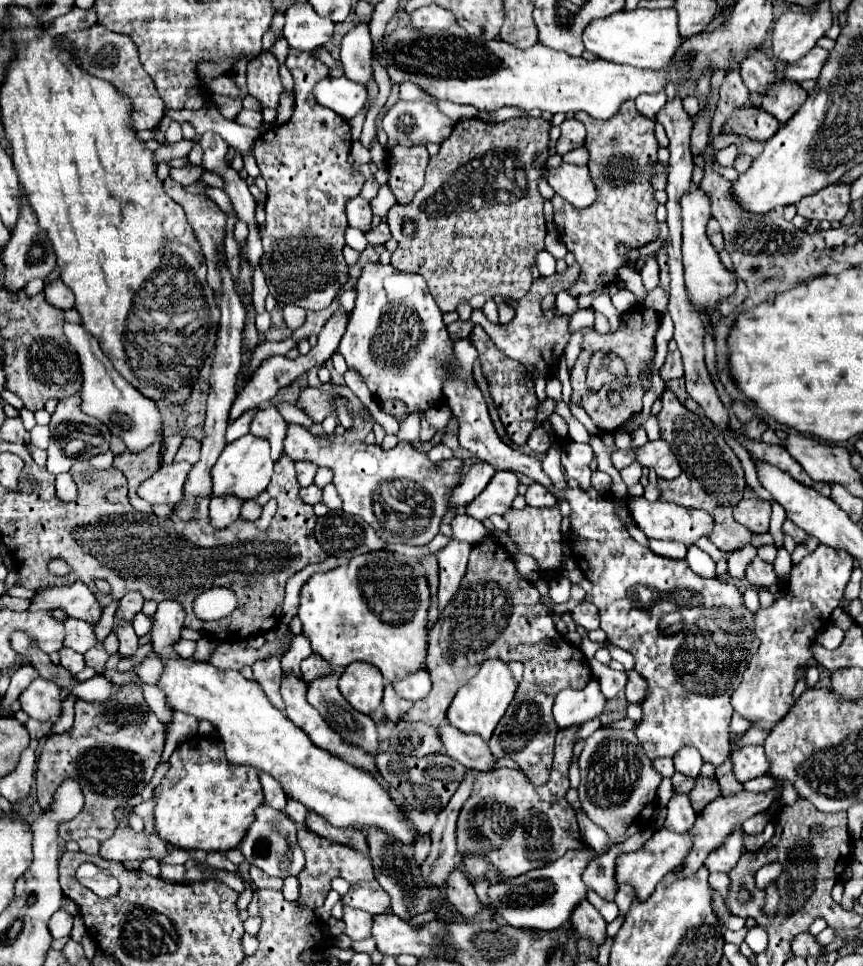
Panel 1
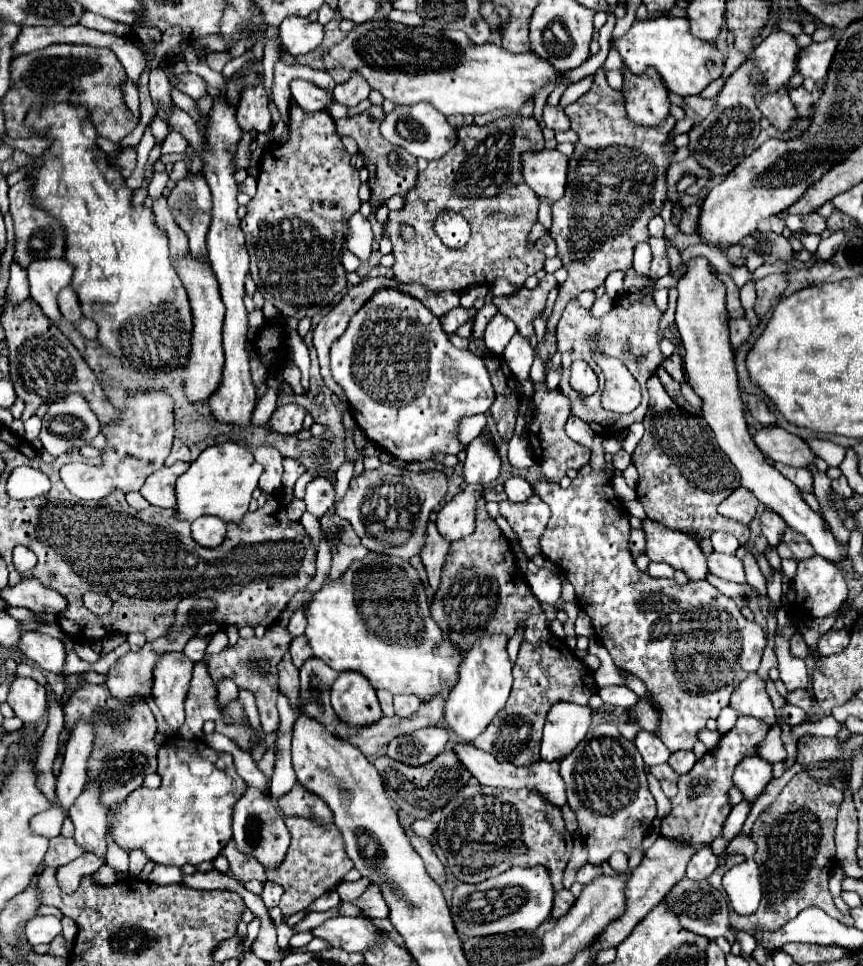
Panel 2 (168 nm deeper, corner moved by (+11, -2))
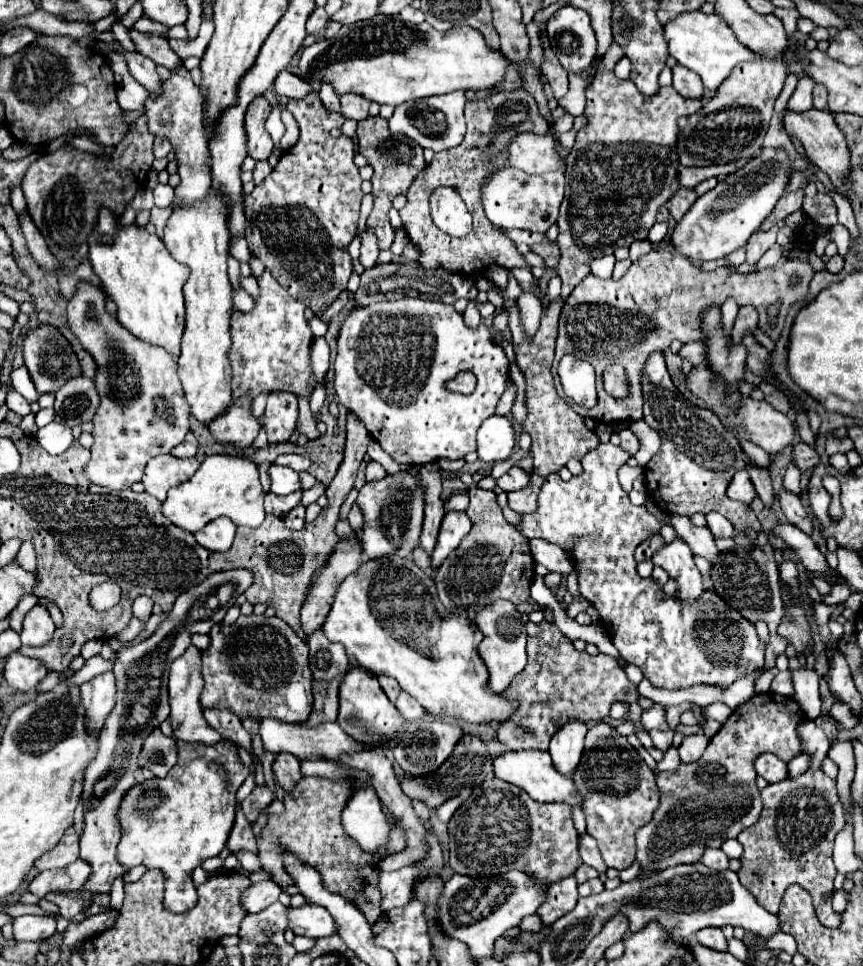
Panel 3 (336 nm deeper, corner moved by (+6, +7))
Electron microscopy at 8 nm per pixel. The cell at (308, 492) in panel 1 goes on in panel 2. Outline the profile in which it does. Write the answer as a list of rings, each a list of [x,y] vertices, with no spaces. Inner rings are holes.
[[[296,498],[286,506],[286,512],[288,512],[290,522],[300,522],[300,518],[302,518],[304,510],[306,510],[306,504],[304,504],[302,500],[296,500]]]

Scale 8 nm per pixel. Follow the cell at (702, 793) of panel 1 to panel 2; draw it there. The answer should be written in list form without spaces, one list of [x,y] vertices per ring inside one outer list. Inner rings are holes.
[[[738,716],[736,726],[720,738],[718,746],[714,750],[708,750],[688,774],[682,774],[678,778],[678,794],[670,800],[672,812],[662,820],[660,836],[696,846],[710,846],[716,838],[720,838],[724,822],[732,810],[728,792],[734,786],[734,768],[736,764],[740,764],[740,760],[748,756],[758,756],[756,748],[766,738],[768,730],[770,726],[764,724],[764,720],[756,720],[752,716]]]

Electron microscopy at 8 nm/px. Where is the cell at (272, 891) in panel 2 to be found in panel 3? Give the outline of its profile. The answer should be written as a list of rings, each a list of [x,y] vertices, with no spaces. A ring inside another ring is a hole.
[[[259,881],[253,883],[249,887],[249,891],[245,891],[243,895],[243,903],[247,907],[247,913],[257,913],[265,907],[269,907],[271,903],[275,903],[281,895],[281,887],[275,881]]]

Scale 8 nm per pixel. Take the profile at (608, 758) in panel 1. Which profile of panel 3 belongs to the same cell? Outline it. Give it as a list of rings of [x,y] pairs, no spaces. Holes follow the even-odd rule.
[[[605,721],[595,723],[585,739],[583,757],[573,773],[587,817],[587,833],[597,841],[607,867],[627,869],[635,861],[635,831],[653,819],[659,803],[655,773],[639,757],[625,735]]]

